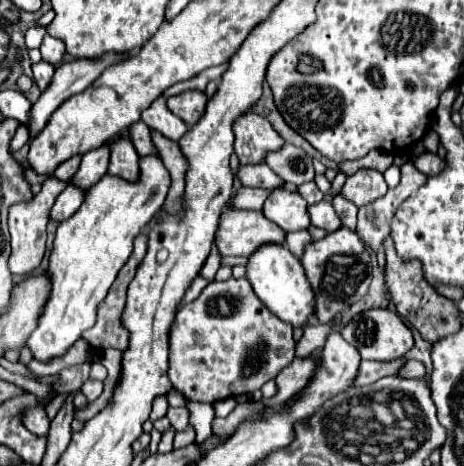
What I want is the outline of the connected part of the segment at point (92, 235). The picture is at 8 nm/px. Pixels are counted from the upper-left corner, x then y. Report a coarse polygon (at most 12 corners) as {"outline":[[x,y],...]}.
{"outline":[[141,158],[141,182],[105,174],[59,224],[51,292],[27,338],[63,356],[95,324],[135,234],[171,178]]}

